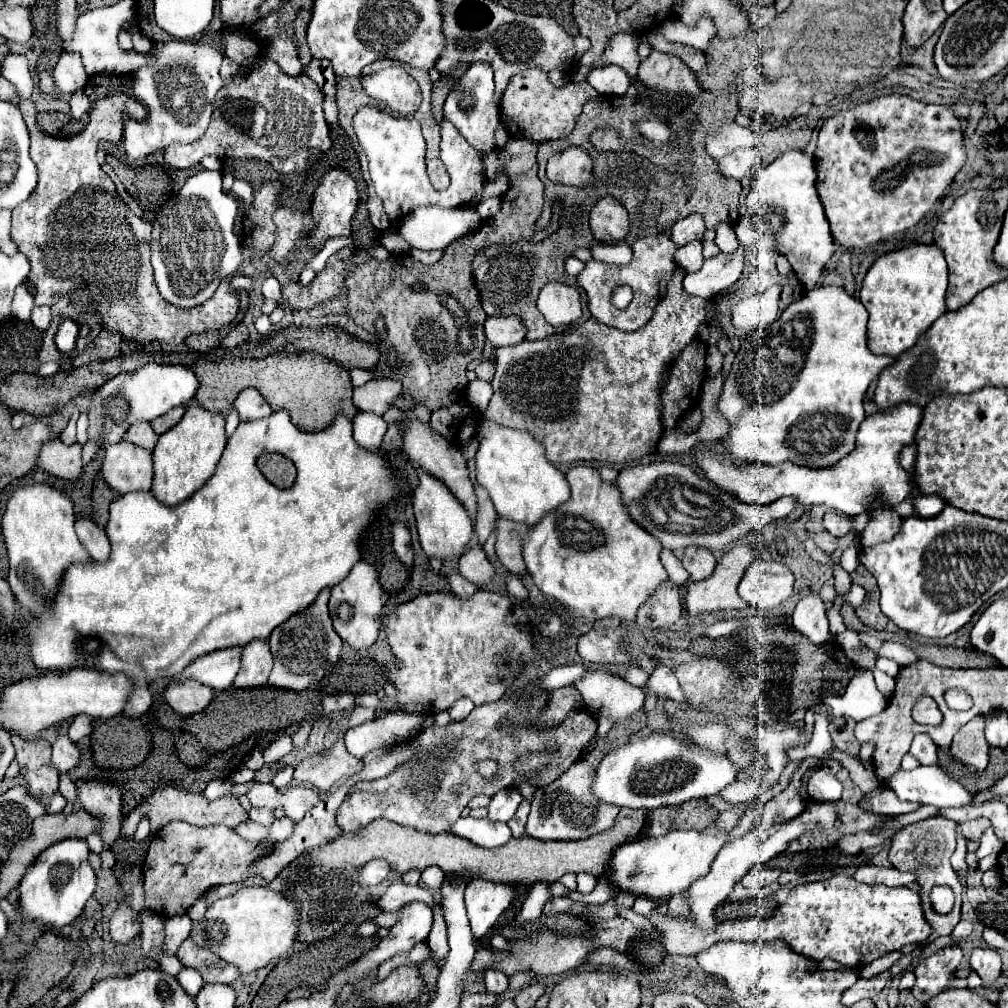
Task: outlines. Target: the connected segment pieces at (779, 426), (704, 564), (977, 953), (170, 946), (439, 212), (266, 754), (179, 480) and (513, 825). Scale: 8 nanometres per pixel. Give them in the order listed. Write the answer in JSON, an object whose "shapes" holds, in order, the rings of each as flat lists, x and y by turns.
{"shapes":[[[820,286,820,288,814,288,810,292,806,292,806,296,802,296,800,300,792,302,782,314,782,318,772,324,766,334,764,330,756,330,752,334,748,334,740,346,740,350,736,352,736,358,732,362,732,370,730,370,730,376,726,376,724,380,724,386,722,386,722,392,716,400,716,406,718,406,718,412,728,420,730,424,730,430,728,430,728,436,726,436,726,442,722,444,722,448,732,456,732,458,738,458,738,460,746,460,746,462,766,462,766,464,778,464,778,462,794,462,794,464,800,464,800,466,810,466,810,468,822,468,822,466,832,466,836,464,842,456,846,456,848,452,854,450,854,440,856,440,856,432,858,432,858,426,862,424,862,420,866,418,864,416,864,406,862,406,862,400,864,400,864,394,870,386,870,382,874,378,878,378,878,374,890,366,894,362,892,356,876,356,868,350,868,344,866,344,866,320,868,320,868,312,866,308,860,304,860,300,852,298,846,294,844,288,840,286]],[[688,546,684,556,682,556,682,564,684,568,688,570,690,578,694,582,698,580,704,580,708,578,712,572,714,572,714,566,716,566,716,558,710,550,706,548,700,548,700,546]],[[976,948,970,958,970,966,984,980,984,986,990,986,1002,974,1002,962,996,950]],[[187,914,167,919,164,930,164,950,168,950,170,954,176,954,180,944,188,938,190,926,192,926,192,920]],[[422,206,412,210,398,224,398,234,412,246,420,250,444,250,454,240,480,227,482,218,474,207,440,208,440,206]],[[283,735,272,742,263,752,264,762,266,762,266,764,274,764,274,762,278,762,282,756,286,756,288,752,293,751,293,749,292,738,288,735]],[[202,406,186,408,186,414,182,416,182,420,168,432,160,434,160,440,152,452,154,482,150,490,166,506,180,504,182,500,190,498,196,490,200,490,208,482,208,478,214,474,218,466,224,446,226,446,224,418]],[[522,800,516,814,512,816,512,820,508,822,510,830,512,830,512,836,514,838,522,838,524,836,524,826,526,826,526,816,530,812,530,802,528,800]]]}

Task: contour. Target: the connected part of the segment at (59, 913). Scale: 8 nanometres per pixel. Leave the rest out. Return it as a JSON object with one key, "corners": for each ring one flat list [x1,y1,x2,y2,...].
{"corners":[[66,838,46,848,36,862,30,864,20,882,22,918,42,922,48,928,62,928,76,920,96,888,96,874,88,864,88,854,90,848,82,838]]}

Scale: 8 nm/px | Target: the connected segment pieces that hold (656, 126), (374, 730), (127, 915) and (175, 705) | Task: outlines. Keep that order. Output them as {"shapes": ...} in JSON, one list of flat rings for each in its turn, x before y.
{"shapes":[[[640,120,640,122,636,122,636,130,644,136,644,138,648,138,648,140,652,140,652,142,666,142,668,138,670,138,670,128,668,128,668,124,666,122,660,122,660,120]],[[390,712,384,718,376,718,350,728,344,734,344,746,352,756,364,758,374,748,402,744,414,738,422,730,422,720,422,714]],[[126,900,110,918,110,938,116,944,128,944,138,934,140,934,138,912,134,912]],[[186,680,182,684,170,684,164,692,164,700,170,704,170,708,178,714,192,716,202,712,214,696,214,690,196,682,196,680]]]}

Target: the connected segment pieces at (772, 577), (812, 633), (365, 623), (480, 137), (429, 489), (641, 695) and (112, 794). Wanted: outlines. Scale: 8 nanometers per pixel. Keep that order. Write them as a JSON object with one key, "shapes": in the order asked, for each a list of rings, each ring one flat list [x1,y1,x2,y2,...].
{"shapes":[[[758,558,744,572,738,594,750,606,762,612,770,612,792,594,792,586,794,576,784,564]],[[812,592,800,598,792,614,792,624,798,632,808,636,814,644,824,644,832,640,828,618,826,618,826,608,818,592]],[[364,560,354,564,350,574,332,588,330,596,330,616,334,622,334,630,348,642,352,648,368,648,376,642,380,630,382,608,388,602,388,594,382,590,378,582,376,568]],[[476,62,468,68,468,72,460,78,456,84,456,90,448,94,444,104,444,118,450,120,458,132,468,140,476,152,486,154,494,150,494,130,498,128,500,114,494,106,494,80,492,80,492,68,486,62]],[[416,466,418,472,418,488,412,494,412,506,414,506,414,516,416,516,416,528,420,534,420,544,422,550,426,552,428,558,440,558,442,562,450,562,450,560,458,560,458,556,462,556,466,544,472,538,472,522,464,510,464,506,456,500,456,496,450,494,450,490,434,476,430,476,428,472,420,470]],[[590,670,590,674,574,686,582,694,584,706,594,716,606,716,614,720,614,724,620,724,630,714,638,712,646,700,646,692,642,688,626,684,624,678,608,670]],[[94,780,78,784,78,800,82,802,82,808,102,822,98,834,104,838,106,848,110,848,120,834,120,796,122,788,116,784,102,784]]]}

